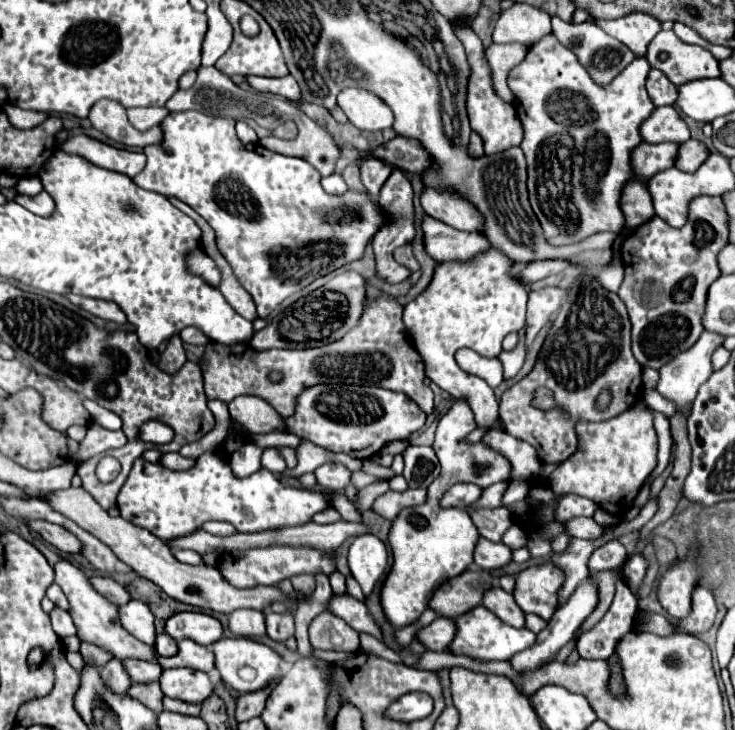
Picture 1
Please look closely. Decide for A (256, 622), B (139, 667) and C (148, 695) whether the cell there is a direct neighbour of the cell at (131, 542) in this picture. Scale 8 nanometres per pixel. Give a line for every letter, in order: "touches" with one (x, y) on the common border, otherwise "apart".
A: touches (247, 608)
B: apart
C: apart

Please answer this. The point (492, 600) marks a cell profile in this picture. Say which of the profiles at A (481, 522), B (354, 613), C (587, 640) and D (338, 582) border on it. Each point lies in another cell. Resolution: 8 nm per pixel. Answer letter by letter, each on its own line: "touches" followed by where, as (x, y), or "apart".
A: apart
B: apart
C: apart
D: apart

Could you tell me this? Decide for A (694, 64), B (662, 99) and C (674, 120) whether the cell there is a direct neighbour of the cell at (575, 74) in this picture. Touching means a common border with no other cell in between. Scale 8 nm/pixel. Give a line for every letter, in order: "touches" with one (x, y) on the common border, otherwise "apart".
A: touches (648, 62)
B: touches (646, 89)
C: touches (643, 122)

